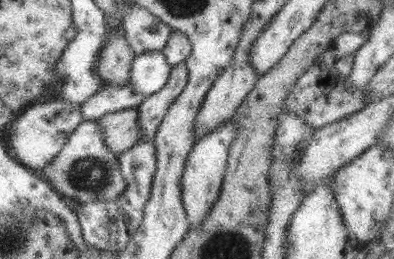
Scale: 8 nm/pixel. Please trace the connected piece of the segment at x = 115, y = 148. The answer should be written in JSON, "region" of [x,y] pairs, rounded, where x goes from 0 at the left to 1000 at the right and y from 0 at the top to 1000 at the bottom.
{"region":[[[348,417],[277,432],[241,467],[256,486],[269,564],[299,598],[330,579],[355,533]]]}

